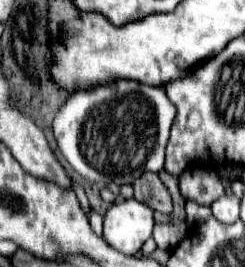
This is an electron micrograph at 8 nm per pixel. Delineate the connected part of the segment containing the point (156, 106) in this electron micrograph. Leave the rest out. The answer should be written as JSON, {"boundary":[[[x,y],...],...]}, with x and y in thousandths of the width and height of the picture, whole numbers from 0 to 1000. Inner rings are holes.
{"boundary":[[[482,300],[473,315],[441,315],[441,330],[392,330],[392,345],[302,345],[220,434],[212,487],[253,584],[335,667],[408,697],[433,697],[449,682],[498,697],[539,689],[555,667],[580,659],[580,644],[661,637],[669,562],[694,517],[694,472],[710,442],[718,404],[661,330],[539,315],[531,300]]]}

